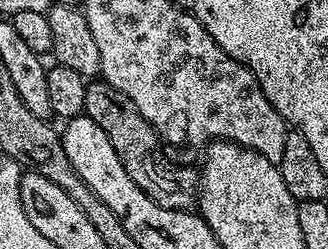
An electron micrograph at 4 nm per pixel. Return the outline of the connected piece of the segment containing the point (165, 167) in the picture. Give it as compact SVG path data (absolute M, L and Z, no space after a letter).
M102 80L88 81L83 113L95 121L97 128L101 128L105 136L109 136L109 144L113 144L113 152L117 152L125 172L129 172L133 181L158 206L170 210L187 210L196 205L199 174L167 159L168 151L159 133L151 127L149 120L145 120L145 116L141 116L141 112L137 112L135 105L124 94L117 92L117 88Z

